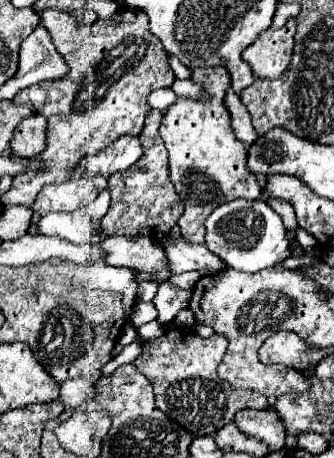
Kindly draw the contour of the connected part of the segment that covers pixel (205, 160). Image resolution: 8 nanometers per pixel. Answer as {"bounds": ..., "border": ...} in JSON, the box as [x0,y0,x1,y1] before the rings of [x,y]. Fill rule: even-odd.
{"bounds":[159,69,261,243],"border":[[[193,69],[193,81],[205,85],[205,97],[199,101],[177,99],[177,103],[163,115],[159,133],[169,151],[171,181],[185,203],[185,211],[179,219],[181,235],[191,243],[205,243],[203,223],[207,215],[211,215],[211,211],[221,203],[237,197],[261,199],[261,185],[257,177],[247,171],[247,151],[235,137],[231,129],[231,115],[223,103],[225,91],[231,85],[227,69]]]}

